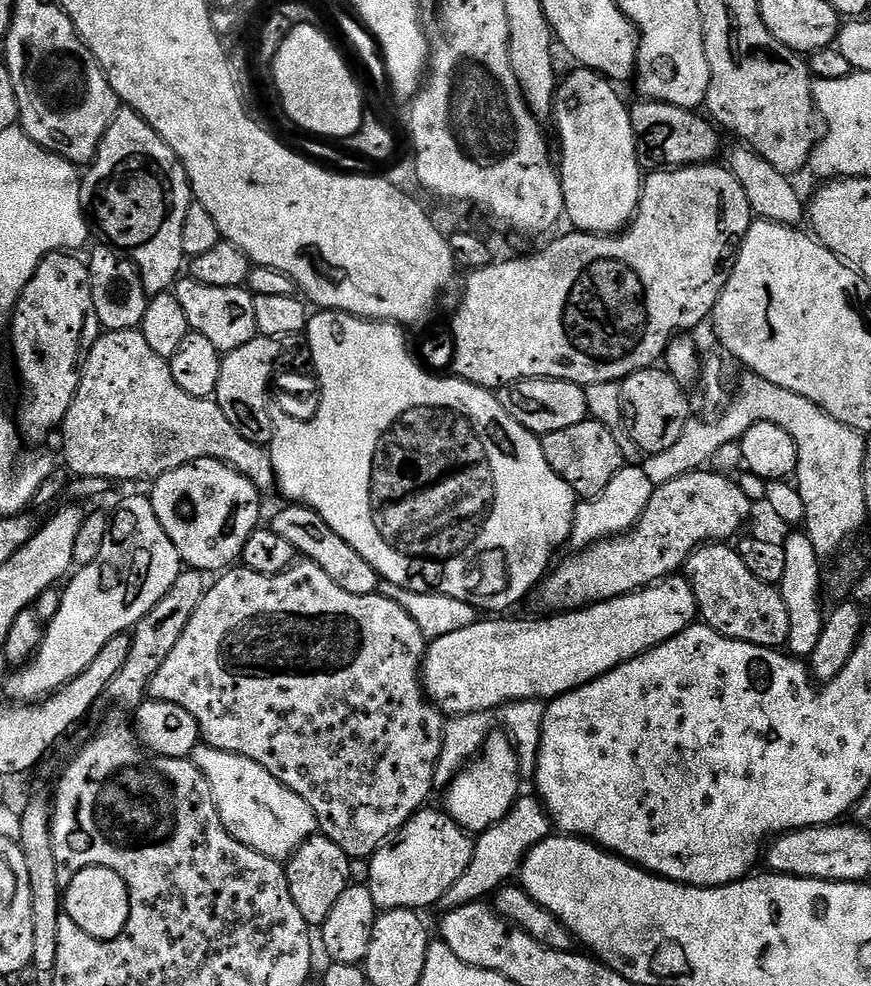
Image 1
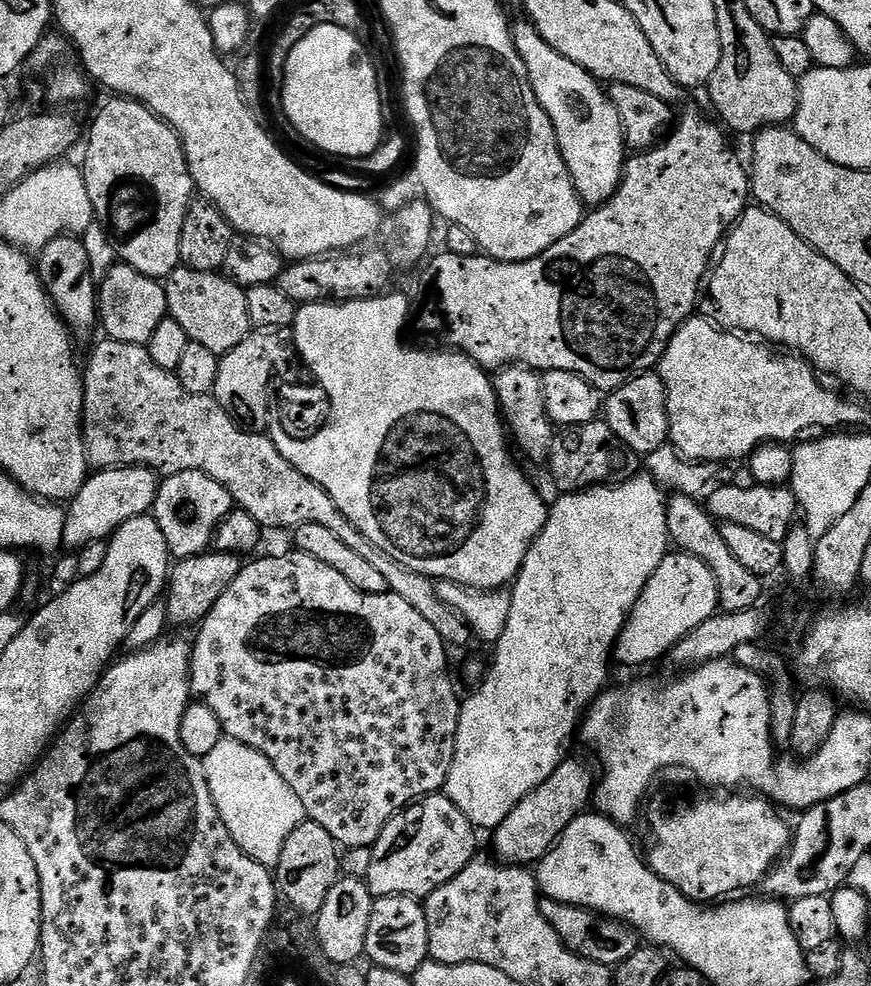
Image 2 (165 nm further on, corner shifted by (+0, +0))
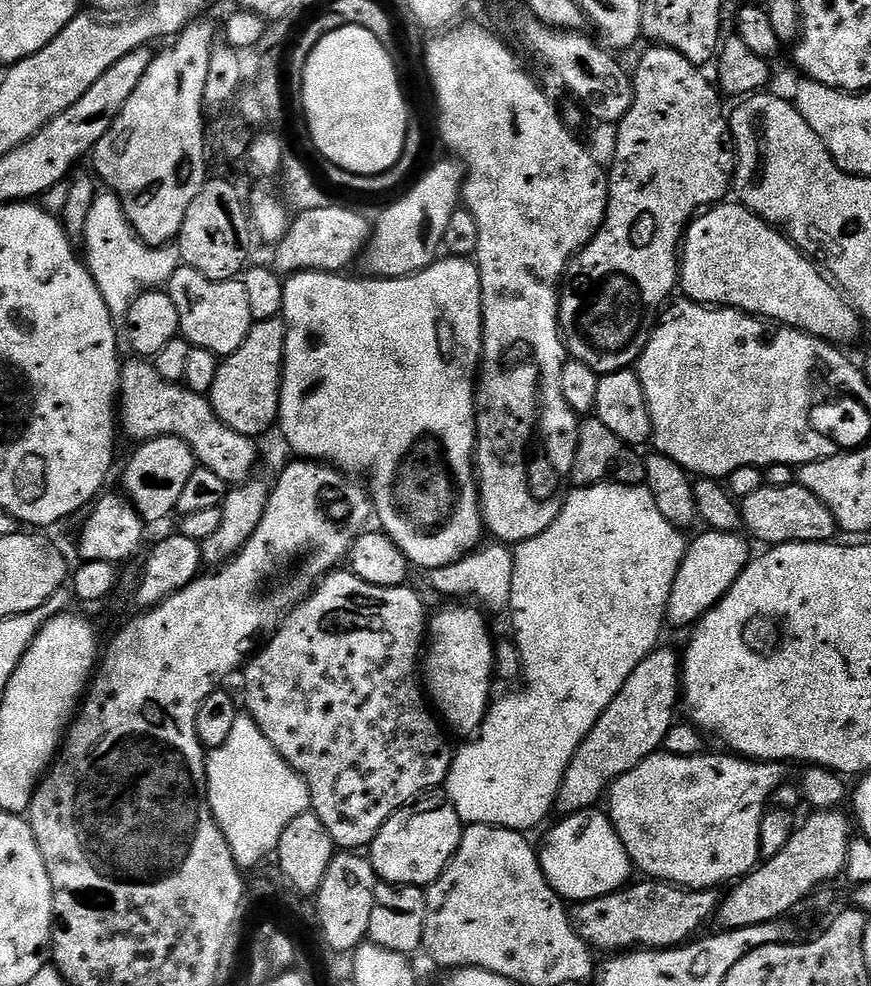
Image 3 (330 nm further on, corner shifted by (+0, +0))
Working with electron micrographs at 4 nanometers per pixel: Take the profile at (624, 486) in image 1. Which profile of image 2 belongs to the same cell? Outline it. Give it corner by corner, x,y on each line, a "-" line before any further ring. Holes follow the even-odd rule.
647,474
634,475
629,480
623,480
622,483
615,486
590,488
586,492
564,494
559,498
561,500
556,505
553,503
549,507
548,521
533,542
524,559
524,565
520,567
520,572
511,585
510,618
506,621
506,631
502,633
502,638
494,645
496,657
492,660
492,669
489,672
487,669
486,675
479,685
481,688
469,700
465,699
460,706
454,762
450,766
450,774
446,778
442,792
443,795
450,798
450,802
454,802
454,806
458,806
458,810
462,810
462,814
466,814
472,827
477,830
483,830
483,828
495,830
518,806
518,802
522,802
522,798
526,798
526,794
530,794
538,786
542,786
542,782
546,782
546,778
550,778
550,774
554,774
554,770
558,770
560,763
566,759
564,747
571,742
575,732
577,735
578,725
583,721
588,707
596,701
601,692
605,691
606,685
609,683
609,681
607,682
608,663
614,660
614,649
623,634
628,616
635,610
636,603
646,590
646,584
650,582
654,570
658,570
658,566
670,551
666,496
660,485

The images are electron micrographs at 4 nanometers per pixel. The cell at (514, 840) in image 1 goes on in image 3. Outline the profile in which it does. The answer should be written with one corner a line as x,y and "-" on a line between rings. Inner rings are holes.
665,646
657,647
655,652
650,653
638,666
634,668
634,674
626,678
626,686
618,690
618,698
610,702
610,706
598,718
594,730
586,734
582,746
574,754
570,766
564,775
564,785
560,787
560,794
556,798
555,811
560,814
571,814
573,812
587,812
595,809
596,804
605,799
609,788
620,776
630,770
634,770
639,763
642,763
650,755
661,751
664,739
672,728
672,719
676,716
676,708
682,704
682,660

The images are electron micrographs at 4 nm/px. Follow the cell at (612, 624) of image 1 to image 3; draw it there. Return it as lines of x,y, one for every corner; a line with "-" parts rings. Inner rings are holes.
704,530
701,533
696,541
693,539
689,543
682,566
678,570
678,578
674,578
674,590
668,603
667,619
671,627
673,624
676,628
687,629
695,625
696,621
703,620
708,611
730,591
750,562
749,541
743,535
711,530

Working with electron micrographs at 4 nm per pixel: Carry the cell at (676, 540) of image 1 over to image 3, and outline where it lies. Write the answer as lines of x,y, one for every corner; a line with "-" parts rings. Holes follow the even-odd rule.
799,482
790,486
759,488
740,504
740,514
746,532
748,528
747,535
753,541
761,540
764,546
826,544
835,541
838,536
836,519
828,507
814,498
814,494
810,494
810,490
803,488

